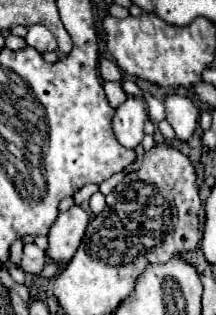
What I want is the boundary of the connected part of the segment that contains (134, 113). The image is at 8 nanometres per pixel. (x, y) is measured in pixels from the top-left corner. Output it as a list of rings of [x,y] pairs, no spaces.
[[[130,96],[122,106],[116,108],[116,116],[114,116],[114,134],[118,138],[118,142],[128,148],[134,150],[142,138],[144,138],[144,122],[148,120],[144,102],[140,98]]]

